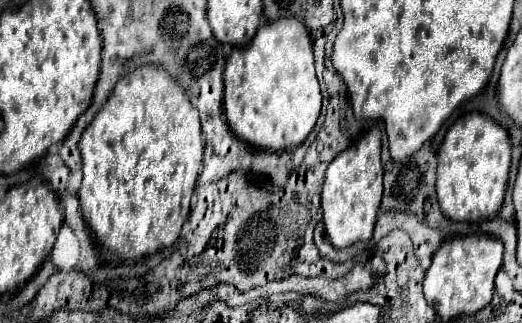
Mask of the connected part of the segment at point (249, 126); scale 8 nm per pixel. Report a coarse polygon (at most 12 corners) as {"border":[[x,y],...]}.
{"border":[[261,26],[223,72],[231,130],[299,146],[321,112],[309,30]]}

